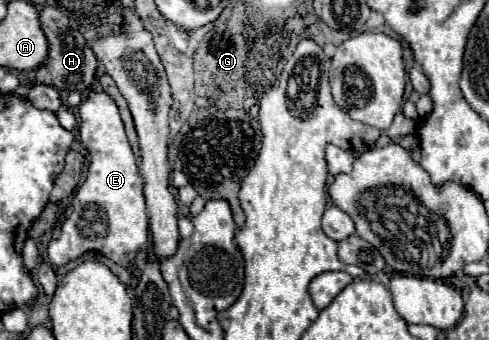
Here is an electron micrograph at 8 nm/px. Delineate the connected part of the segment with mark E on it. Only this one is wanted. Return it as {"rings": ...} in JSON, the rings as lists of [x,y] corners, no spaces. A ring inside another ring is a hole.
{"rings":[[[90,92],[78,108],[78,134],[92,154],[88,176],[74,194],[74,212],[62,224],[62,236],[48,244],[54,266],[66,266],[86,252],[100,252],[126,268],[148,242],[148,214],[142,194],[142,176],[128,144],[116,102],[106,92]]]}

